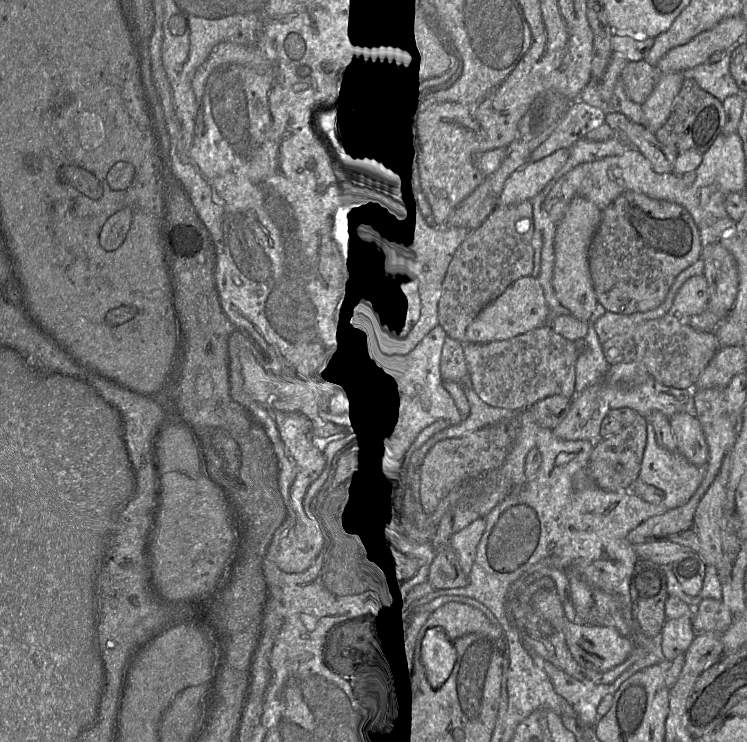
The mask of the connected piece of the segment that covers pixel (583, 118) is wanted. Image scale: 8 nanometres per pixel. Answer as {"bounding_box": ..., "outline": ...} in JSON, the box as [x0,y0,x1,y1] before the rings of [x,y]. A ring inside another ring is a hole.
{"bounding_box":[531,97,606,161],"outline":[[[580,97],[571,101],[563,118],[550,135],[532,153],[531,161],[538,161],[559,149],[570,149],[579,139],[605,123],[606,111],[585,103]]]}

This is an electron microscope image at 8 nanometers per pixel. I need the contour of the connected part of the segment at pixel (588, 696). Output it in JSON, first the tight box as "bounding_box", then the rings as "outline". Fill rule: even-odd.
{"bounding_box":[527,648,622,726],"outline":[[[527,648],[537,667],[549,677],[556,692],[565,698],[578,715],[581,724],[594,726],[598,721],[597,707],[607,694],[614,694],[622,684],[616,679],[610,684],[596,684],[574,677]]]}

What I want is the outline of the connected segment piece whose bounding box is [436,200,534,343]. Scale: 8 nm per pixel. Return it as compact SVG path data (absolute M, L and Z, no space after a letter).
M530 200L497 206L486 220L459 245L448 266L436 307L436 321L448 337L465 343L465 332L476 315L515 280L532 274L534 268L533 208Z

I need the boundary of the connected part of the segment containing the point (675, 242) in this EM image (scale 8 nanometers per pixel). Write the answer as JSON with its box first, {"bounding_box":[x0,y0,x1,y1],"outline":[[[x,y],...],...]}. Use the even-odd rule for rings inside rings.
{"bounding_box":[589,191,706,314],"outline":[[[626,191],[602,210],[600,224],[589,248],[589,266],[598,302],[607,311],[621,314],[646,312],[665,300],[676,277],[701,257],[706,237],[690,213],[674,202]]]}

